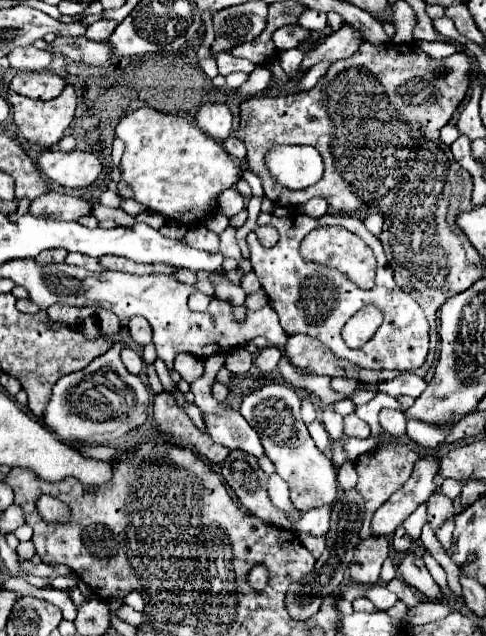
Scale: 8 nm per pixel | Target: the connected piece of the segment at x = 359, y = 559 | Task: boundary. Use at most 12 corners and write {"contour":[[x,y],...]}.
{"contour":[[366,538],[354,550],[350,576],[376,584],[388,556],[386,538]]}

